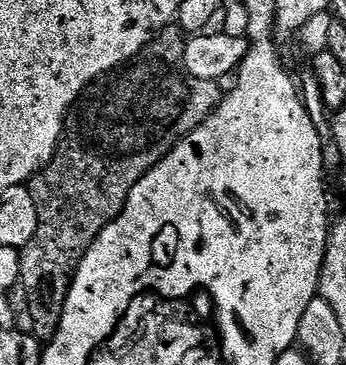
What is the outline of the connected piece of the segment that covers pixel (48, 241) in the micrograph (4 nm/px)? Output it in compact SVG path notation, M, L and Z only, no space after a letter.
M168 26L162 28L122 68L116 68L115 71L100 76L94 84L87 87L83 91L82 96L76 100L74 108L67 114L67 121L63 124L63 137L59 140L58 148L55 149L54 158L37 175L31 177L29 181L31 197L33 202L37 202L37 234L33 234L33 240L25 245L19 253L19 284L21 288L27 291L27 300L31 303L31 325L29 325L29 331L39 341L40 345L46 346L50 344L57 334L57 326L61 326L61 314L65 310L67 291L71 288L73 278L77 274L77 270L81 266L89 246L93 246L97 234L101 234L101 230L105 230L105 226L109 226L109 222L113 222L121 214L121 210L125 206L133 186L137 186L137 182L141 182L141 178L145 178L145 174L149 174L149 170L153 170L153 166L157 166L157 162L164 160L175 149L175 144L178 140L185 139L190 132L197 130L197 126L204 124L215 112L215 107L223 101L224 89L219 89L220 85L216 81L193 78L185 70L185 46L187 41L188 37L180 27Z

